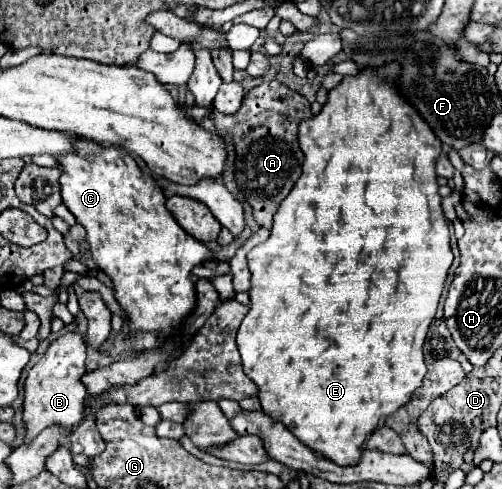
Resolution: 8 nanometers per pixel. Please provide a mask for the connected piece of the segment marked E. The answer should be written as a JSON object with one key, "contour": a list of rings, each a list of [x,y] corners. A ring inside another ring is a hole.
{"contour":[[[388,64],[378,72],[360,70],[358,76],[346,76],[338,88],[330,90],[328,104],[322,108],[322,112],[300,124],[300,148],[306,156],[302,176],[292,188],[292,192],[286,196],[286,200],[282,200],[274,216],[272,236],[248,254],[248,270],[252,274],[252,286],[248,292],[250,312],[246,314],[236,336],[238,350],[244,360],[244,372],[258,386],[258,400],[262,404],[262,412],[274,422],[284,424],[316,456],[332,460],[338,466],[358,464],[366,438],[380,424],[384,424],[384,420],[392,412],[396,412],[404,402],[408,402],[416,388],[420,388],[426,374],[422,346],[426,340],[428,326],[434,320],[448,268],[452,266],[454,258],[450,250],[448,224],[440,208],[442,198],[438,194],[438,182],[434,172],[434,164],[442,152],[442,144],[428,128],[428,124],[420,118],[420,114],[406,100],[398,98],[396,88],[390,82],[382,84],[382,76],[392,78],[392,74],[396,72],[398,66]]]}

